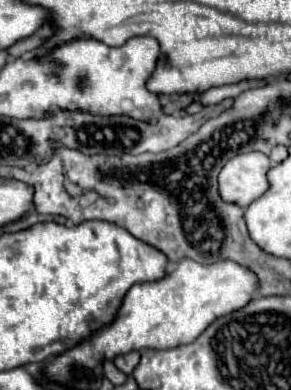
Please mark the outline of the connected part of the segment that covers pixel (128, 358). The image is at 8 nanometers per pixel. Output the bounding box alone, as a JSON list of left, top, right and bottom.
[113,352,141,374]

